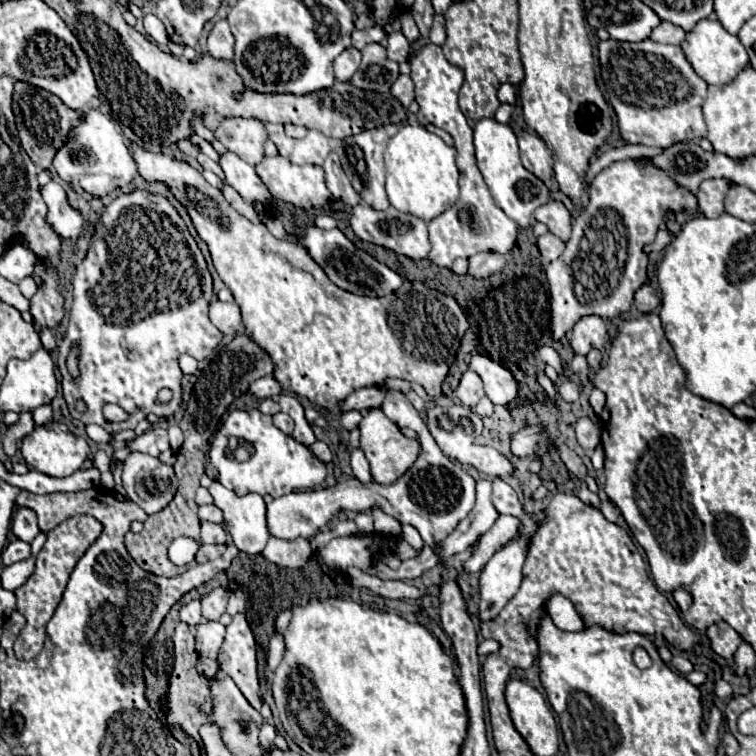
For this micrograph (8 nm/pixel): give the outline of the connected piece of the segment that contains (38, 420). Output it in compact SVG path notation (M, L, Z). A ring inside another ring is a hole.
M41 405L39 409L33 411L33 419L35 419L35 425L45 425L51 421L51 415L53 415L53 409L51 405Z

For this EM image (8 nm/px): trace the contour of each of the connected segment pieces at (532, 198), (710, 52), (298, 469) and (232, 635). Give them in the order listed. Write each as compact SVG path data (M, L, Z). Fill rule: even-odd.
M485 117L479 119L475 125L475 155L477 155L477 165L479 171L489 187L489 193L493 197L493 201L511 217L515 219L523 229L531 225L533 221L533 211L549 201L549 191L547 187L529 171L525 171L525 167L521 165L519 159L519 145L517 145L517 137L511 129L511 125L507 123L497 123L493 117ZM519 183L527 183L527 185L519 185Z
M701 19L691 31L687 31L685 41L681 43L681 49L687 61L691 63L691 67L695 69L695 73L711 85L729 83L745 65L749 65L747 51L739 43L739 39L731 35L719 21L713 21L713 19Z
M235 409L235 411L227 413L219 433L211 441L209 457L211 457L211 463L215 465L215 469L219 471L217 481L221 481L221 485L225 485L227 489L233 489L237 495L259 493L261 497L263 495L281 497L281 495L287 495L293 491L315 489L315 487L323 485L323 481L327 477L325 463L319 461L307 445L297 443L293 437L279 431L273 425L271 415L265 415L259 409L251 409L251 411ZM231 437L243 439L245 443L251 445L251 453L249 453L247 461L241 463L235 459L235 453L227 453L227 445L229 445Z
M237 613L227 625L227 635L219 651L217 662L221 669L235 681L251 705L263 705L259 697L257 679L257 643L247 623L245 613Z

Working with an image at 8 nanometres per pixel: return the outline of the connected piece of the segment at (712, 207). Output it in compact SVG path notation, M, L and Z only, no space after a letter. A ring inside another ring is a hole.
M725 178L705 180L697 191L699 209L705 217L719 217L723 209L723 199L727 193L727 187L731 187L731 181Z

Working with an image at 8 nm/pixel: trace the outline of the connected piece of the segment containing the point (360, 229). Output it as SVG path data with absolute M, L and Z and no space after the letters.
M365 203L357 205L353 209L351 215L351 227L355 231L355 235L363 241L381 245L385 249L395 251L397 255L407 255L411 259L425 259L431 251L431 241L429 241L429 231L427 231L427 223L415 215L409 213L401 213L393 207L389 207L387 211L375 211L371 207L367 207Z

